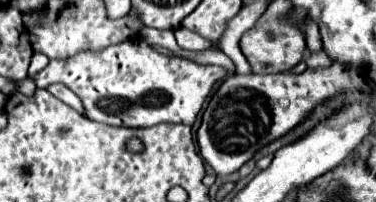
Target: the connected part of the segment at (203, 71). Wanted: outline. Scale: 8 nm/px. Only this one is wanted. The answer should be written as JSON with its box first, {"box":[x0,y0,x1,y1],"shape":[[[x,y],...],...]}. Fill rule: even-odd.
{"box":[29,41,227,127],"shape":[[[125,41],[121,45],[111,45],[109,49],[103,49],[103,51],[81,51],[69,59],[51,59],[49,65],[37,73],[37,77],[33,75],[29,79],[33,79],[37,87],[47,87],[51,83],[67,85],[73,93],[77,93],[77,97],[83,103],[85,117],[89,117],[91,121],[115,125],[115,127],[121,127],[121,125],[123,127],[151,127],[157,123],[193,125],[213,85],[223,81],[225,77],[227,77],[225,67],[197,65],[179,57],[167,57],[155,51],[153,47],[149,47],[145,41],[141,41],[141,45],[133,41]]]}

